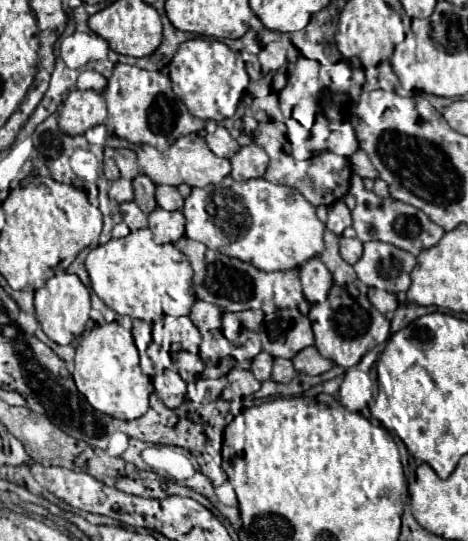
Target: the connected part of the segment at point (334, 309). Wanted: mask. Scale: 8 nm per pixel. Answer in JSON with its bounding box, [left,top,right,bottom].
[308,292,390,368]

